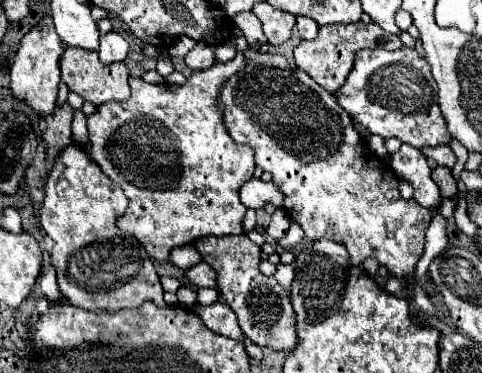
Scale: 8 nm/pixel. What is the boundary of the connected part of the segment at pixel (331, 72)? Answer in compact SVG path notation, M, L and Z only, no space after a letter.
M355 22L355 24L329 24L329 26L321 26L319 28L319 36L315 40L309 42L301 42L295 48L295 64L297 68L305 70L319 86L323 86L327 92L335 92L339 90L345 80L347 74L351 72L351 64L353 64L353 56L357 50L361 48L385 48L385 50L399 50L401 48L401 40L397 34L389 34L383 28L379 28L379 24L371 22Z

